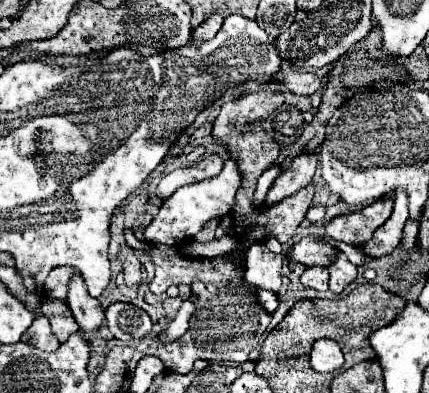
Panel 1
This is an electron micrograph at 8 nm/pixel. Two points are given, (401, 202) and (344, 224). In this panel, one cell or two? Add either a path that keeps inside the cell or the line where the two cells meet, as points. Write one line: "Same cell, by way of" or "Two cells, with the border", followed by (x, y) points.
Two cells, with the border (361, 248), (372, 239), (375, 232), (390, 218), (394, 208), (394, 195)

